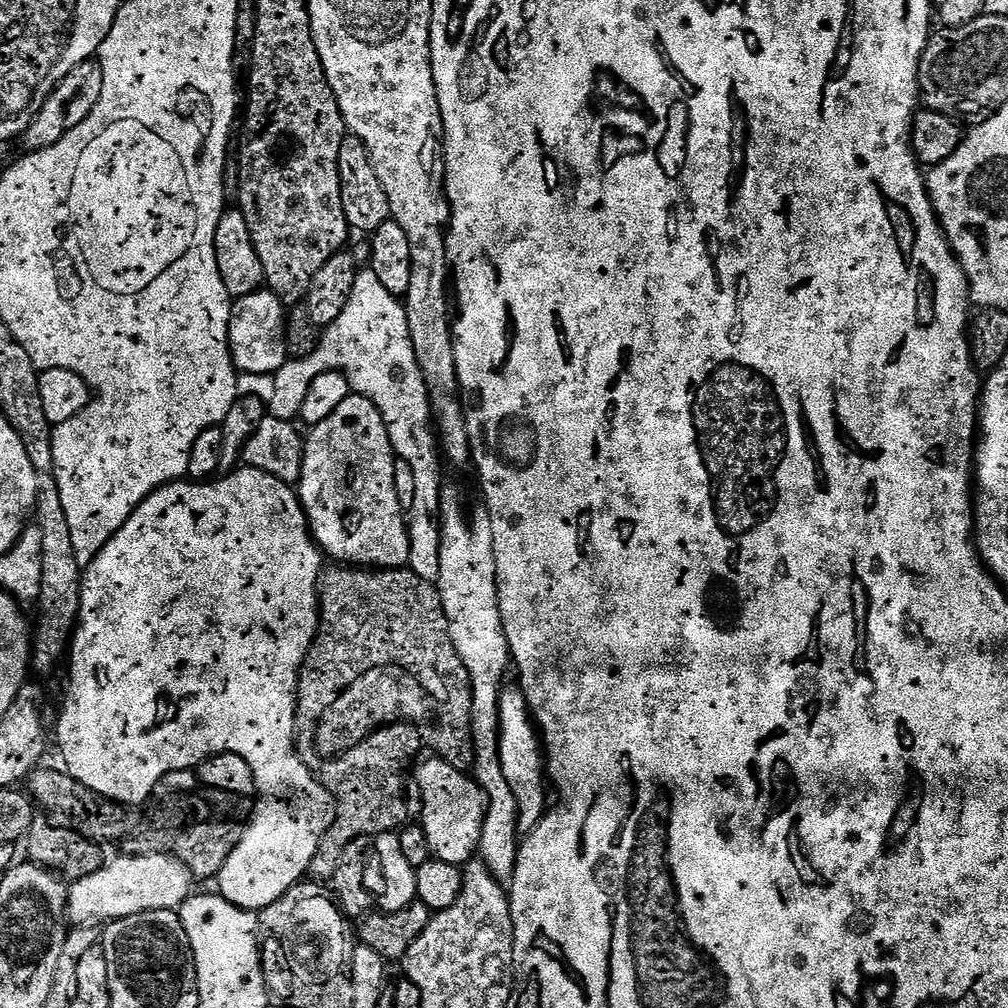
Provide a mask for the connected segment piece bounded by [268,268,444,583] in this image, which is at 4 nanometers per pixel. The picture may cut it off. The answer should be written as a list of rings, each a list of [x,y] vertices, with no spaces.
[[[371,268],[361,269],[356,276],[354,290],[347,300],[342,314],[332,324],[325,327],[324,336],[321,335],[318,346],[312,354],[304,358],[287,360],[286,364],[275,373],[272,398],[269,397],[269,415],[278,420],[295,421],[300,417],[302,402],[305,394],[309,392],[314,379],[326,372],[341,372],[349,382],[349,387],[359,395],[366,396],[374,402],[383,422],[387,426],[387,434],[391,440],[393,453],[401,460],[410,464],[414,473],[416,494],[414,494],[413,506],[408,512],[409,534],[411,540],[411,554],[408,568],[420,578],[432,583],[440,579],[440,505],[443,501],[444,486],[442,486],[442,456],[439,443],[432,427],[432,406],[429,402],[425,379],[422,378],[421,367],[418,366],[414,355],[413,342],[410,338],[409,318],[407,307],[399,297],[390,294],[386,286],[378,279],[378,274]]]

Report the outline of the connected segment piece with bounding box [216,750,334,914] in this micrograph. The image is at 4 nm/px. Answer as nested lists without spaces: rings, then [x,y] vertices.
[[[292,750],[288,756],[288,792],[280,796],[280,800],[268,796],[261,804],[257,803],[254,808],[254,815],[251,817],[252,825],[245,830],[244,836],[239,837],[238,844],[248,856],[240,856],[240,852],[234,850],[230,858],[226,858],[226,865],[222,868],[216,877],[216,883],[219,884],[219,893],[227,898],[234,906],[245,908],[248,912],[257,914],[264,911],[274,902],[278,902],[283,896],[297,887],[296,884],[305,875],[309,875],[312,867],[312,859],[318,850],[321,840],[324,839],[325,832],[328,831],[328,825],[334,819],[334,797],[320,783],[317,777],[313,776],[312,771],[305,766],[300,757],[300,753]]]

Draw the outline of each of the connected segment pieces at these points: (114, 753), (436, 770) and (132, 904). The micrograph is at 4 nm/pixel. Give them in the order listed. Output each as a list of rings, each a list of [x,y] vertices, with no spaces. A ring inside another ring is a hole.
[[[233,471],[220,478],[224,480],[217,479],[215,482],[163,484],[134,510],[134,514],[130,514],[118,534],[114,534],[114,538],[83,569],[80,618],[70,645],[72,665],[68,668],[68,693],[64,696],[60,725],[54,728],[54,736],[60,739],[63,767],[68,775],[107,800],[115,800],[125,806],[143,805],[153,799],[152,791],[156,787],[159,789],[164,777],[171,772],[195,769],[209,756],[223,752],[240,754],[246,758],[246,762],[250,762],[261,797],[272,792],[272,783],[276,780],[272,768],[280,764],[280,748],[276,744],[267,744],[260,736],[281,732],[289,737],[295,733],[296,687],[300,681],[300,667],[304,665],[321,625],[320,593],[322,577],[326,572],[326,557],[312,535],[310,516],[300,505],[299,495],[289,485],[282,483],[275,485],[276,492],[255,492],[256,483],[262,480],[262,476],[258,471],[247,471]]]
[[[436,762],[436,765],[433,766],[432,784],[438,791],[444,793],[441,796],[428,796],[424,800],[422,827],[428,839],[428,844],[432,847],[435,859],[464,866],[477,855],[481,844],[480,827],[484,824],[486,804],[482,799],[480,785],[476,783],[471,775],[457,770],[453,764],[443,762]]]
[[[167,852],[149,856],[120,854],[113,864],[112,861],[105,863],[103,868],[90,874],[90,878],[75,881],[69,887],[66,916],[76,926],[104,926],[150,910],[176,910],[193,891],[192,884],[192,873],[175,855]]]

